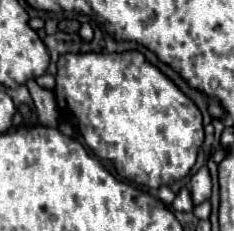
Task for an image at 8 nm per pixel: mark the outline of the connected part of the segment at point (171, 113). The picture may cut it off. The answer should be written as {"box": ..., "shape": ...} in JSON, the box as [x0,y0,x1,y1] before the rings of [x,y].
{"box":[55,49,203,187],"shape":[[[137,49],[133,51],[123,51],[123,53],[65,53],[59,57],[57,61],[57,85],[55,85],[55,99],[57,99],[57,107],[59,107],[59,113],[83,135],[87,147],[99,157],[99,159],[109,159],[113,161],[117,173],[133,183],[141,183],[141,185],[147,185],[147,187],[161,187],[161,185],[171,185],[173,181],[179,181],[183,179],[189,169],[195,165],[195,159],[197,159],[197,151],[203,143],[203,119],[201,119],[201,111],[197,109],[197,105],[167,77],[163,75],[155,65],[151,65],[145,55]]]}

